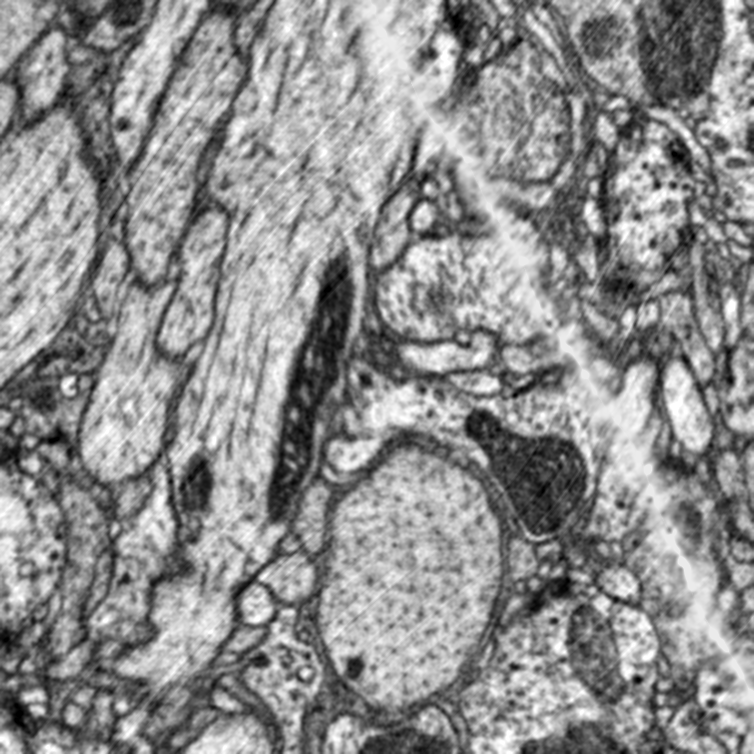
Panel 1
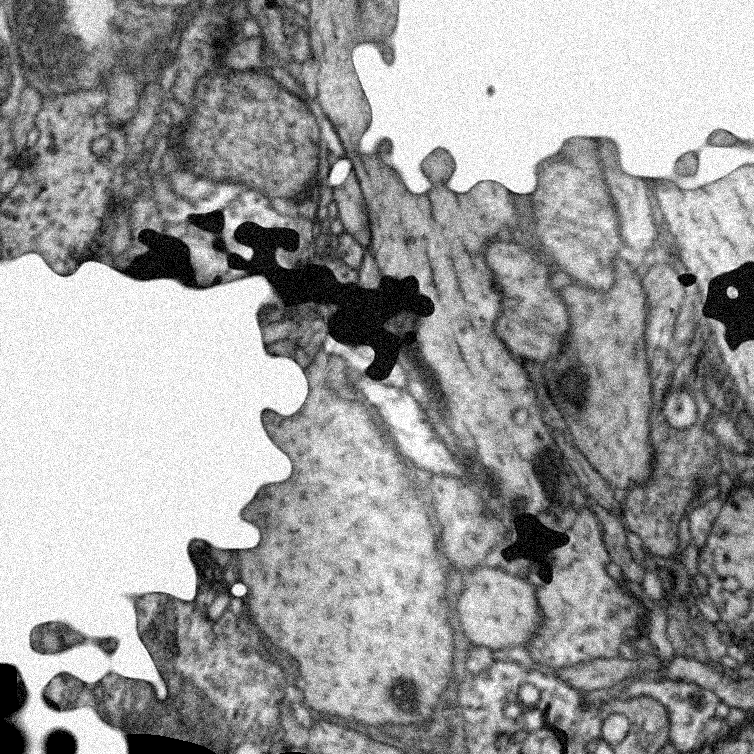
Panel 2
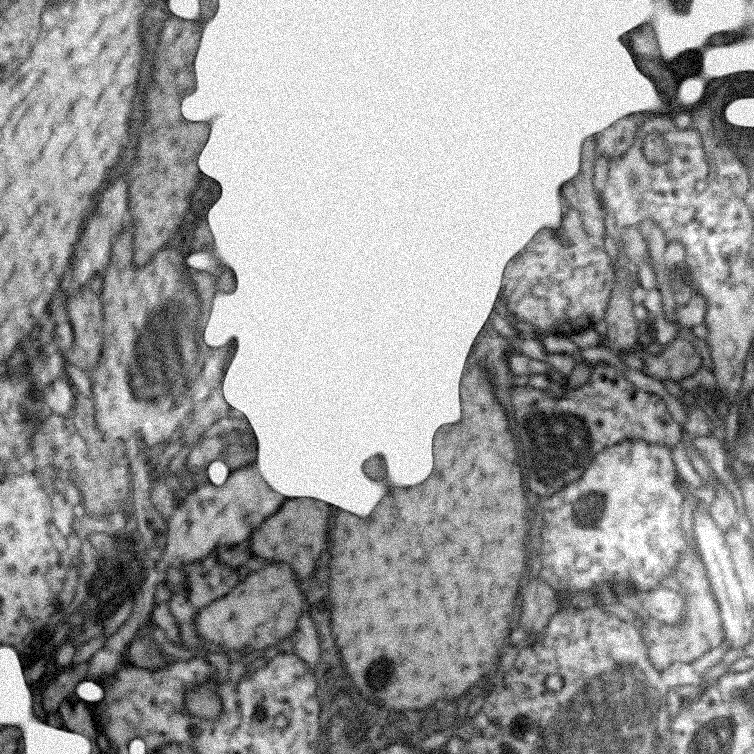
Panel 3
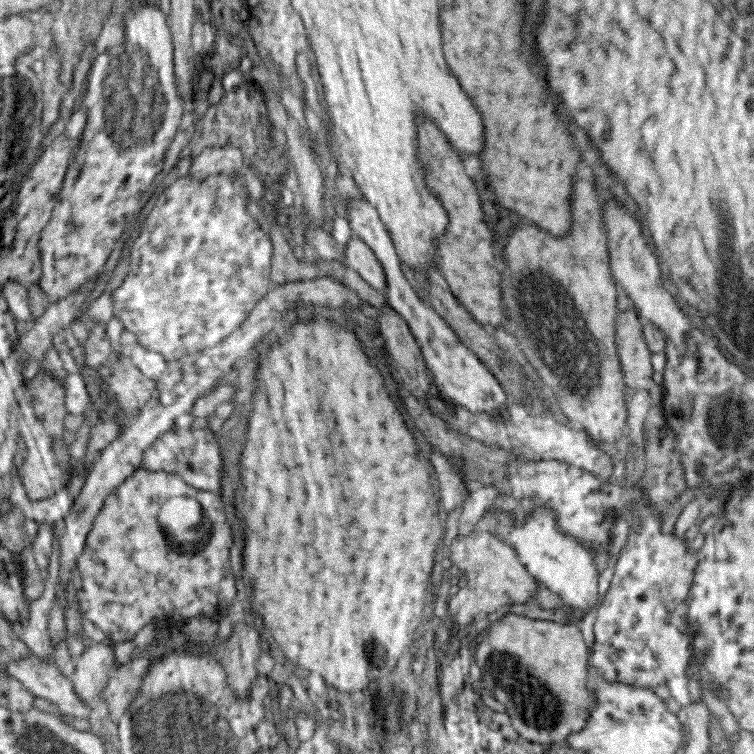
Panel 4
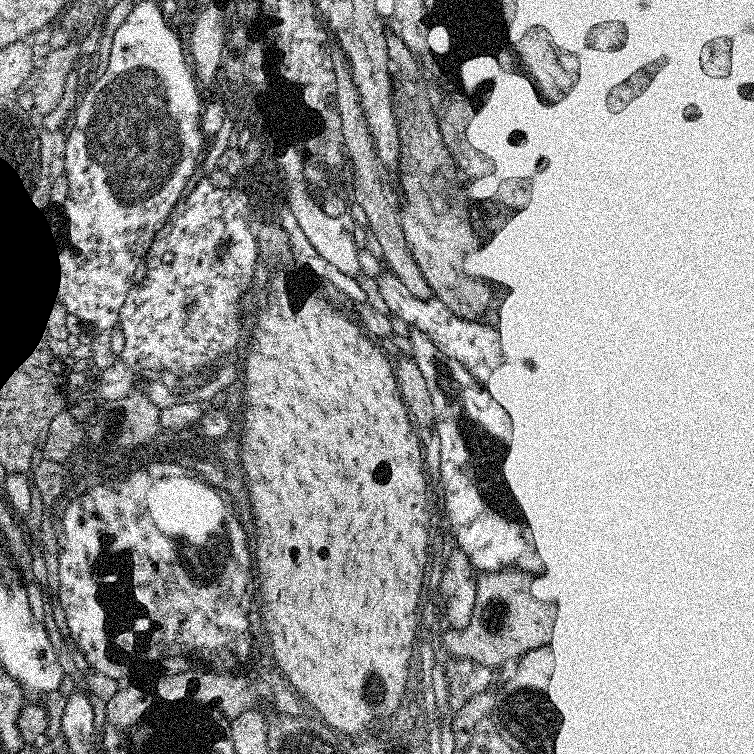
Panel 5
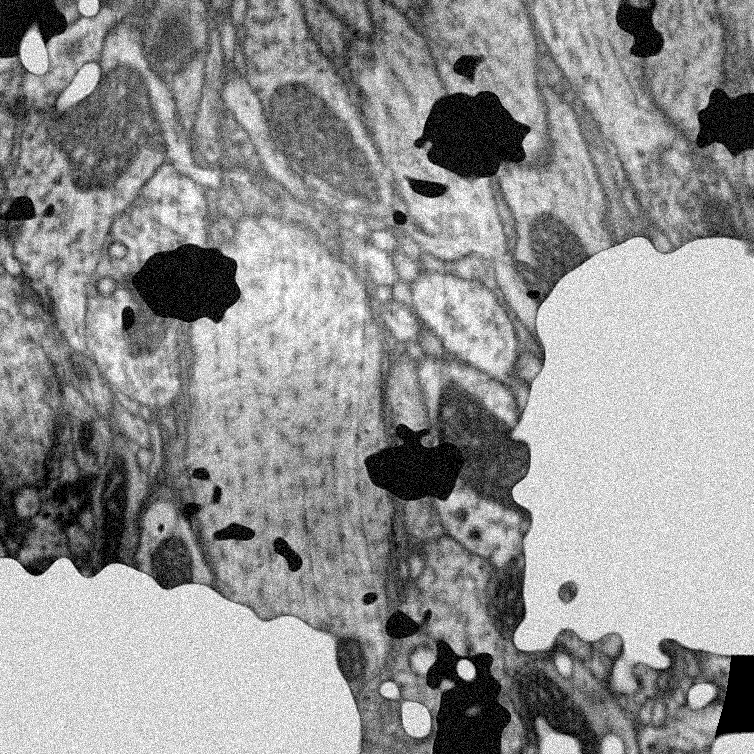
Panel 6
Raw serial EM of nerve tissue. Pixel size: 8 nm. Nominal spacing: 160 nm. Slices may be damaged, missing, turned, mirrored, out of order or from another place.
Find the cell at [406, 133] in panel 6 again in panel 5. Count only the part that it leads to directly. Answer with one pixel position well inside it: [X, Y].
[430, 209]

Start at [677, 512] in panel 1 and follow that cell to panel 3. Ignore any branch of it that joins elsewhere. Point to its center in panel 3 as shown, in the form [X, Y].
[703, 631]

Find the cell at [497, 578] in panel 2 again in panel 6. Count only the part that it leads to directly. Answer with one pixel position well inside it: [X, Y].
[561, 708]

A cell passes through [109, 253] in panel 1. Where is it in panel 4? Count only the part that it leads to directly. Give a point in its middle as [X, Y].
[636, 368]

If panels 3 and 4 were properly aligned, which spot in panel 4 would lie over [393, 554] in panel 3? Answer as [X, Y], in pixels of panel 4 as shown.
[380, 564]

